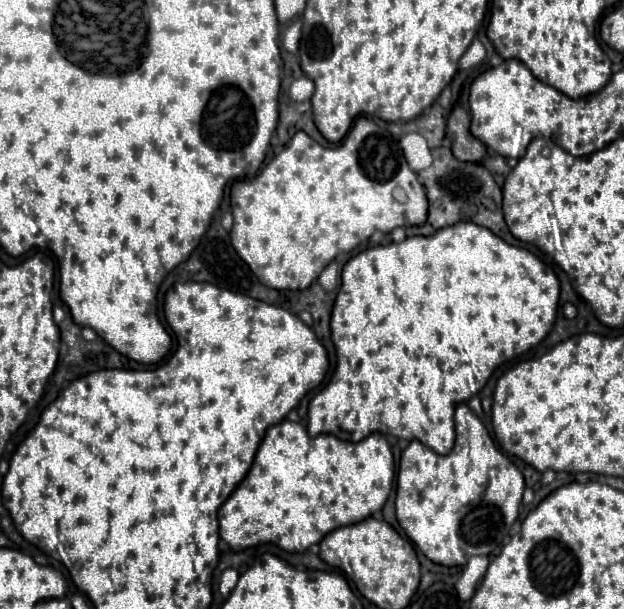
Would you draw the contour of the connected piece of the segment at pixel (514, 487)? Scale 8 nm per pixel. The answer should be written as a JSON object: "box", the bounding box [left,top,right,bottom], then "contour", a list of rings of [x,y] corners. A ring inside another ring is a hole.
{"box":[397,404,525,566],"contour":[[[459,404],[455,410],[457,440],[449,454],[435,454],[431,448],[413,440],[403,456],[403,466],[397,474],[397,522],[403,532],[415,542],[415,546],[435,564],[441,566],[465,566],[471,556],[497,556],[499,548],[511,540],[511,526],[519,516],[519,506],[525,490],[525,480],[519,468],[497,450],[483,422],[471,412],[467,404]]]}

